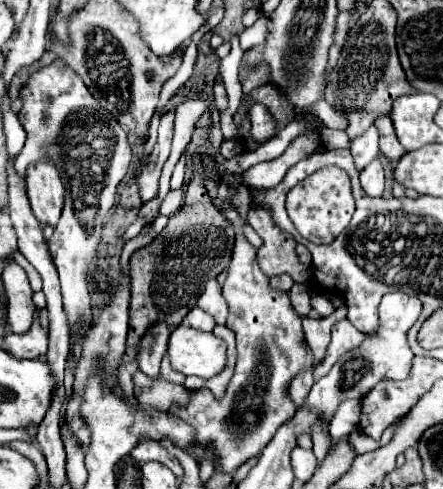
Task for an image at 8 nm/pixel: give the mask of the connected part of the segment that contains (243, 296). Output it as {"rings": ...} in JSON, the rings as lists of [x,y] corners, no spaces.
{"rings":[[[241,233],[235,237],[223,295],[229,303],[227,327],[237,337],[239,357],[235,375],[221,401],[215,401],[211,391],[199,389],[191,391],[191,405],[187,409],[171,409],[171,413],[183,417],[199,433],[199,449],[195,449],[197,461],[205,457],[207,443],[211,441],[217,455],[215,467],[221,473],[233,473],[249,457],[259,455],[275,437],[277,429],[291,421],[295,405],[287,401],[287,381],[307,361],[313,361],[313,353],[305,345],[301,317],[291,307],[289,295],[269,285],[269,277],[257,263],[257,249]]]}

